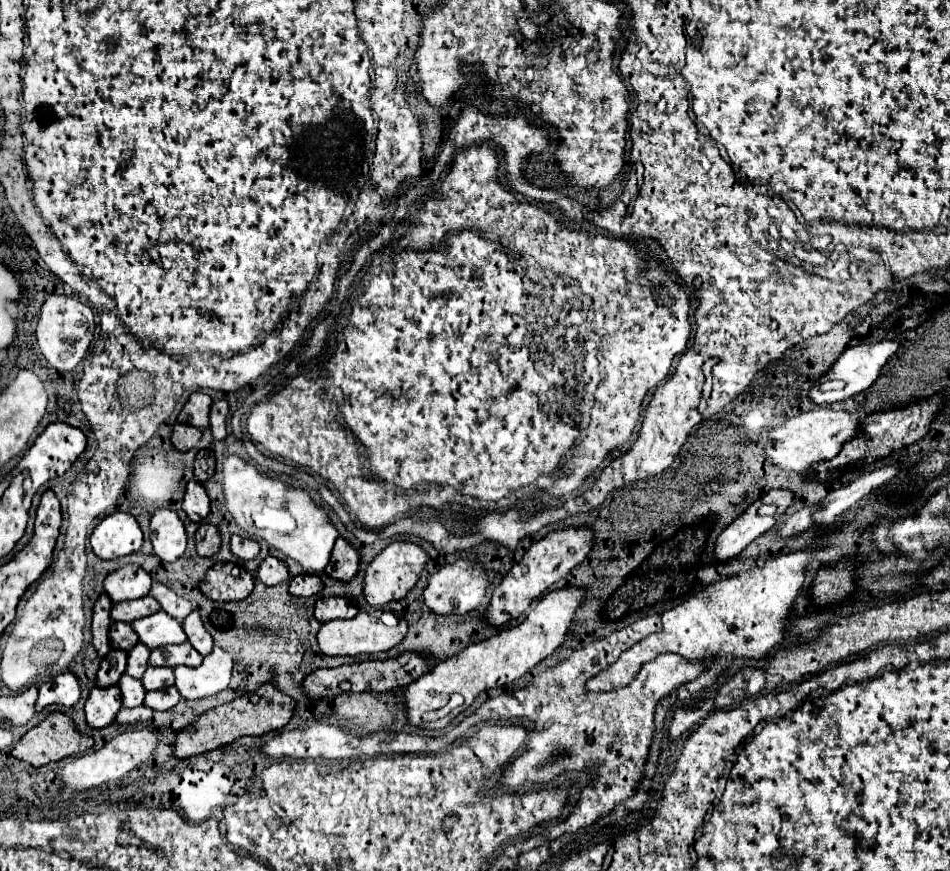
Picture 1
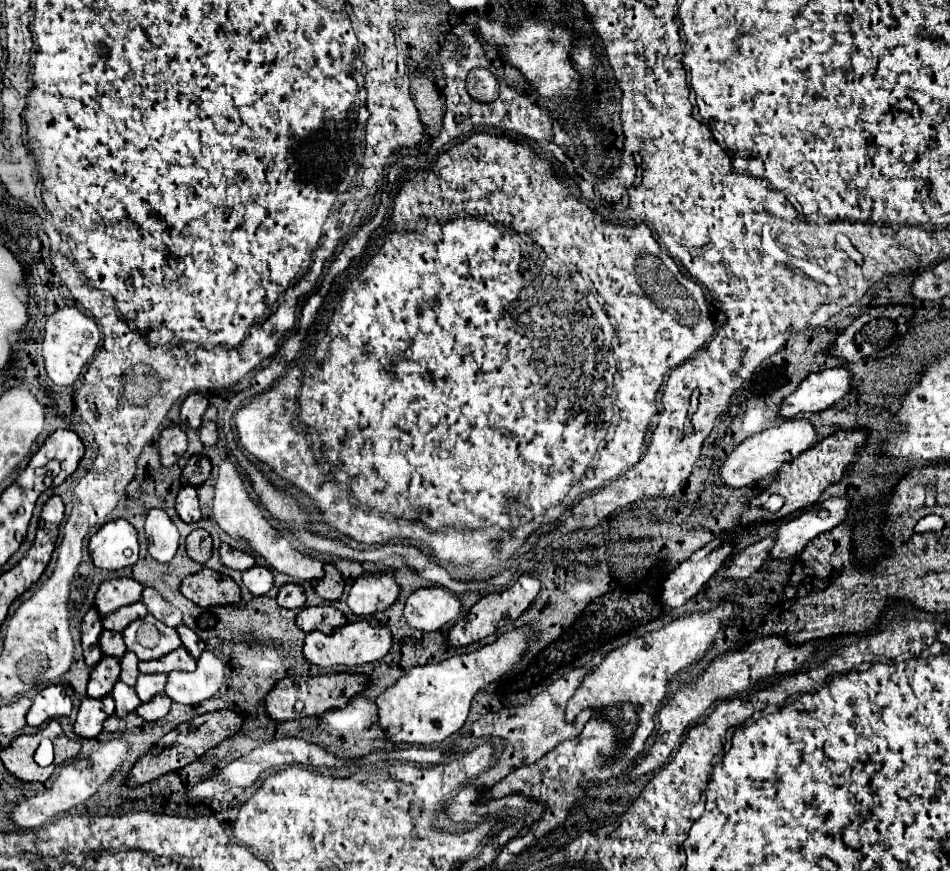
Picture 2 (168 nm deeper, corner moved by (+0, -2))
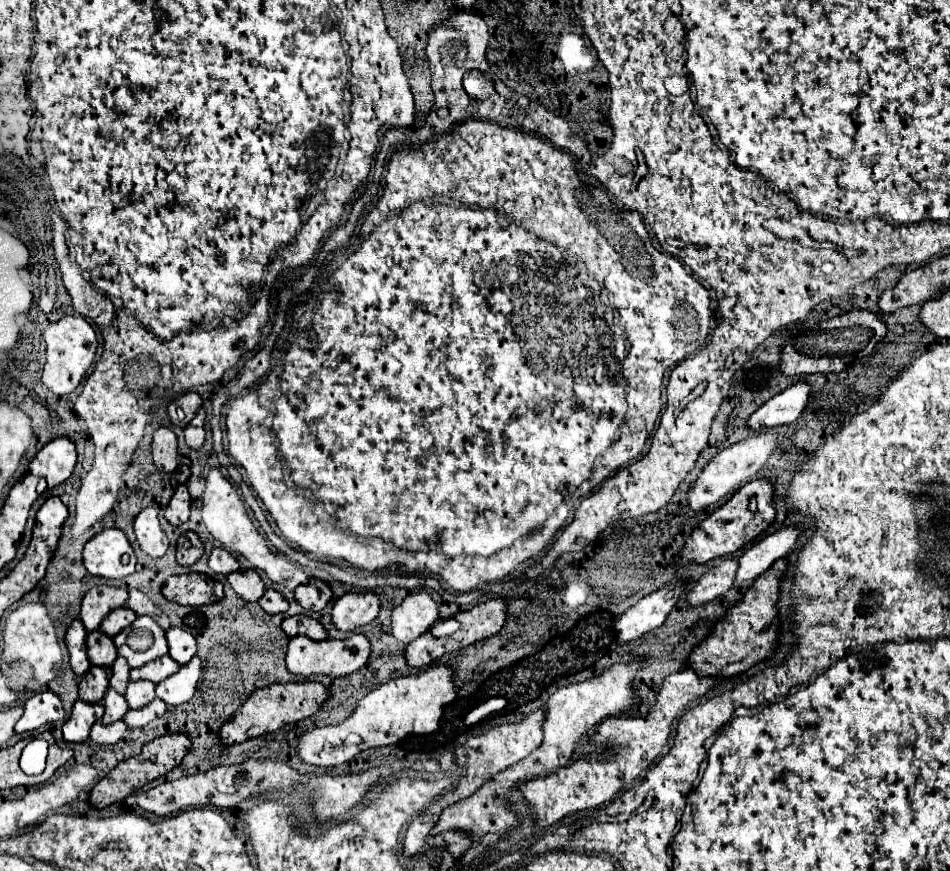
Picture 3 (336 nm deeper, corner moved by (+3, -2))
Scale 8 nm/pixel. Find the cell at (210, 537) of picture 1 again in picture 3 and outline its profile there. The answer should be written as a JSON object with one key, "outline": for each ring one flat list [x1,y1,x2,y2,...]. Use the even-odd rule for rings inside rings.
{"outline":[[188,530,188,532,180,534,178,546,176,546,176,560,180,566,192,566,194,562,198,562,202,558,202,554,204,554,204,546,196,532]]}

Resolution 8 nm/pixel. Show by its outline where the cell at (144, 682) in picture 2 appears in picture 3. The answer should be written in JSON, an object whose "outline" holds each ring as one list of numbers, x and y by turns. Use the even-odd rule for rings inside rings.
{"outline":[[148,680,130,682,124,696,126,696,130,708,142,708,156,698,156,684,148,682]]}

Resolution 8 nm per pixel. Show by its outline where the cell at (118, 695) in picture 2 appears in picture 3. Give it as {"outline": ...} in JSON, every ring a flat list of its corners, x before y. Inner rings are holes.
{"outline":[[108,688,106,694,104,694,104,700,102,700,106,712,102,716,102,724,112,724,116,720,122,720,122,716,128,712,128,704,126,704,126,698,118,692,114,692,114,688]]}

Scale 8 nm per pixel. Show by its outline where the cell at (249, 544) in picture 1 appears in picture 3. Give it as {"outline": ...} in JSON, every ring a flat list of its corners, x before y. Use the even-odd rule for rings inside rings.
{"outline":[[214,548,212,550,208,566,214,572,218,572,218,574,230,574,230,572,240,570,240,562,228,550,224,550,224,548]]}

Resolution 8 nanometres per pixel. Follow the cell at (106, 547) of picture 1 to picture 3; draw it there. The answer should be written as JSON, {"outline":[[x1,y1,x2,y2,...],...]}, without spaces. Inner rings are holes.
{"outline":[[108,528,84,546,84,566,94,576,126,578,134,572,136,556,126,534,120,528],[122,554,130,554,130,564,126,568,120,562]]}

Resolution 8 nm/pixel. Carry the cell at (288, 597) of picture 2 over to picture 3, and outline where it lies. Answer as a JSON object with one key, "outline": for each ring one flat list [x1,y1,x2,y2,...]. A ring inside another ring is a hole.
{"outline":[[266,590,264,596,258,600,258,604,268,612,268,614,280,614,280,612,286,612,290,608,288,600,276,592,276,590]]}

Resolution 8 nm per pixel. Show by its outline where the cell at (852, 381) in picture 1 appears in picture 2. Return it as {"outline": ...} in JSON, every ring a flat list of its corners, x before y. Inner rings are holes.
{"outline":[[845,366,809,374,799,384,799,388,781,402,777,416,795,418,801,412,821,412,829,408,835,400,843,398,849,386,851,378]]}

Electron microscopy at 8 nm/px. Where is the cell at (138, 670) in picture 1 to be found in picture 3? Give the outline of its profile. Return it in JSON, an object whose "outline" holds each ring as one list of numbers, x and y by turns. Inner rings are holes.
{"outline":[[122,656,116,658,116,662,112,664,112,678,110,678,110,686,124,694,126,692,126,686,130,682,130,666,126,664,126,660,122,660]]}

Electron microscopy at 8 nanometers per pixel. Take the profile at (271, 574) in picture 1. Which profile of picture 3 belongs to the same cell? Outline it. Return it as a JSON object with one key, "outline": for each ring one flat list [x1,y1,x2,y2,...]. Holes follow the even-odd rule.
{"outline":[[240,570,228,574,228,582,232,584,234,592,246,602,258,602,266,592,266,586,256,570]]}

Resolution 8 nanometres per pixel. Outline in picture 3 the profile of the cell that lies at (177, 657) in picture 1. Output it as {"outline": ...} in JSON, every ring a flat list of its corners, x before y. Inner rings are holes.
{"outline":[[166,654,160,660,154,660,154,662,142,666,142,668,132,670,130,680,150,680,150,682,158,684,160,680,168,678,170,674,174,674,178,670,180,670,180,664,170,654]]}

